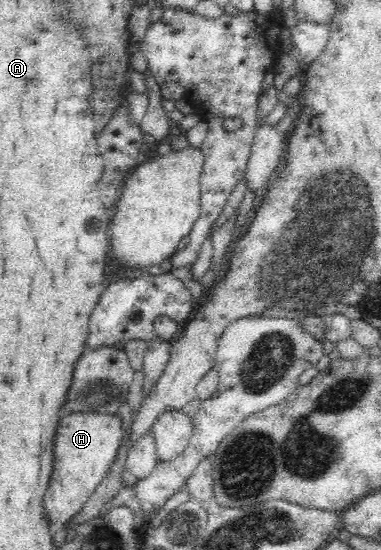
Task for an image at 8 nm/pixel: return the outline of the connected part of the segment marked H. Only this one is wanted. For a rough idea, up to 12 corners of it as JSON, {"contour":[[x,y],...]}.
{"contour":[[64,416],[44,517],[66,524],[104,480],[122,423]]}

